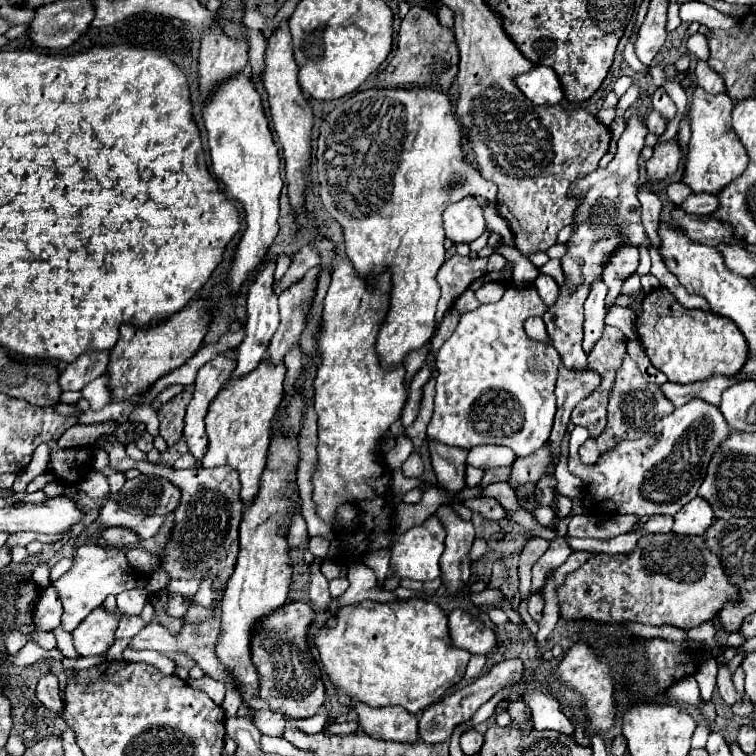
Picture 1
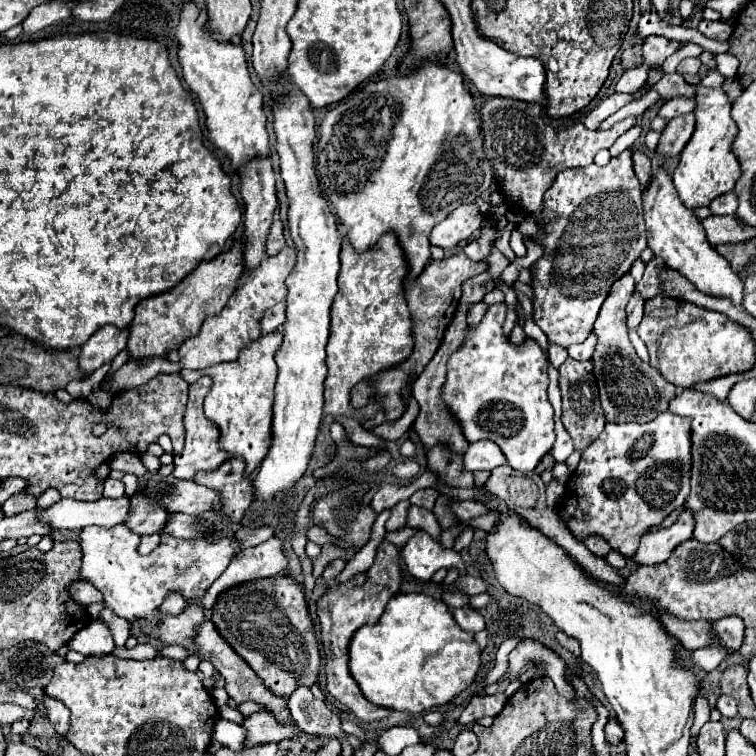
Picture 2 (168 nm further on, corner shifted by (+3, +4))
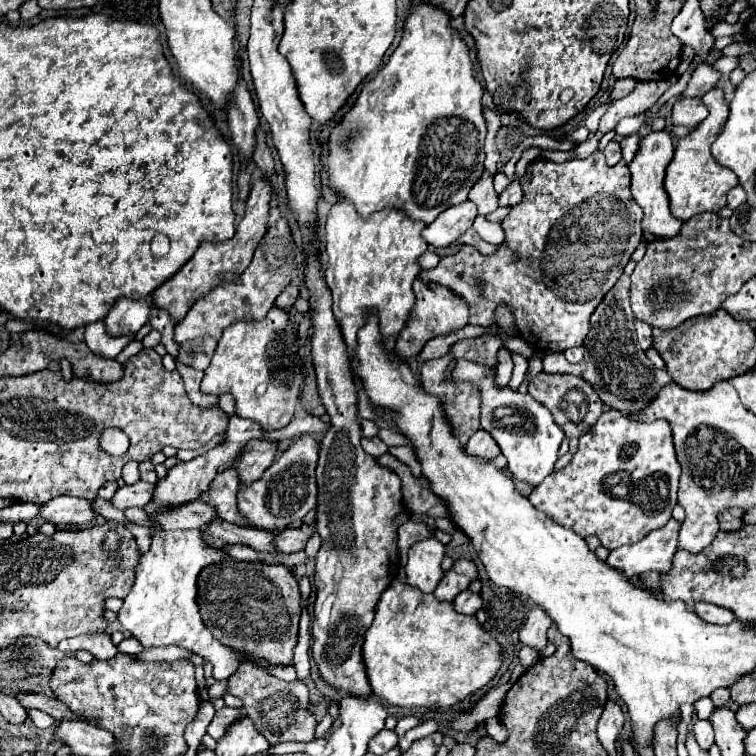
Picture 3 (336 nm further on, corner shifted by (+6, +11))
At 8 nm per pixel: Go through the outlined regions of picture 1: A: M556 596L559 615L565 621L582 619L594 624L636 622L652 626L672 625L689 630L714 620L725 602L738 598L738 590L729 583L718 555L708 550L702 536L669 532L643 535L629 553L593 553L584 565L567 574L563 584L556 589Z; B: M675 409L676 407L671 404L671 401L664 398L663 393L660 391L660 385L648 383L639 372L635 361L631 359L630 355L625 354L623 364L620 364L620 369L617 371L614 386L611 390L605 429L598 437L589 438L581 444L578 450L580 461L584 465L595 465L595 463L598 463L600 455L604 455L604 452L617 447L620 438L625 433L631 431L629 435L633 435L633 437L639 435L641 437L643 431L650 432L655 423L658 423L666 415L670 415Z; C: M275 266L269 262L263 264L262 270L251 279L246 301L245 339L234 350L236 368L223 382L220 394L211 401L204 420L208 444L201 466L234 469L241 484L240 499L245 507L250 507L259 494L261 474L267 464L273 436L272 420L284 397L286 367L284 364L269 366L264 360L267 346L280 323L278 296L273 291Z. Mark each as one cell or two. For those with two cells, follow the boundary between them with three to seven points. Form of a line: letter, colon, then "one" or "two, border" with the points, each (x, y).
A: one
B: one
C: two, border (263, 360), (252, 370), (222, 389)

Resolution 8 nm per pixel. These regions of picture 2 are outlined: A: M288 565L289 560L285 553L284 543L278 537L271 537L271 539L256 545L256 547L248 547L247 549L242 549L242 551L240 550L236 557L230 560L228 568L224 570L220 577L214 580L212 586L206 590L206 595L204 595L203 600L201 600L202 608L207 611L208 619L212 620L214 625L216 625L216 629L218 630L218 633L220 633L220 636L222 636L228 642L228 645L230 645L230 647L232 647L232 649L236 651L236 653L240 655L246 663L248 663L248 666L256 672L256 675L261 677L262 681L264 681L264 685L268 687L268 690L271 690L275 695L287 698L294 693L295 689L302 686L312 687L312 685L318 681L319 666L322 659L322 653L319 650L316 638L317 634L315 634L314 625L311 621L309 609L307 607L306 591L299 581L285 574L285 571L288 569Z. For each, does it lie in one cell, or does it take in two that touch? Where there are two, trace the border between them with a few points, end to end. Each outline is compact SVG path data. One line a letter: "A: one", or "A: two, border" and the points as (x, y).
A: two, border (284, 574), (250, 579), (228, 586), (215, 599), (215, 603), (207, 612)

